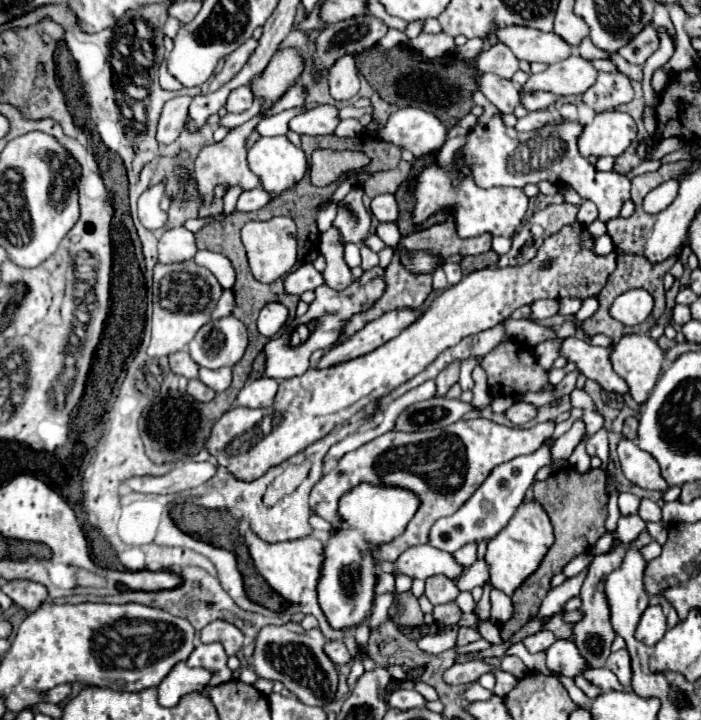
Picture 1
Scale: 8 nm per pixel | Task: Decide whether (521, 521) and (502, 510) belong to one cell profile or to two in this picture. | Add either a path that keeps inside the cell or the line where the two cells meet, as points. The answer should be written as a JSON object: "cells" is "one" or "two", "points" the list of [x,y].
{"cells":"two","points":[[489,539],[492,539],[505,528],[505,525],[508,525],[512,516],[514,516],[520,504],[523,504],[524,501]]}

